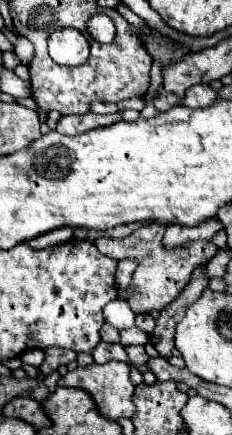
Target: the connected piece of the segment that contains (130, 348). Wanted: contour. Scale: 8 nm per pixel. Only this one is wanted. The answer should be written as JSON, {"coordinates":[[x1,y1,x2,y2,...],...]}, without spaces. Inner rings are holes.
{"coordinates":[[127,345,125,351,127,351,127,355,129,355,129,363,135,365,135,367,145,365,145,363,149,361,149,355,145,353,143,345]]}

